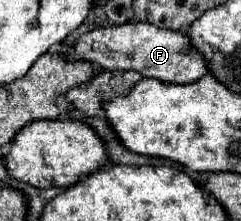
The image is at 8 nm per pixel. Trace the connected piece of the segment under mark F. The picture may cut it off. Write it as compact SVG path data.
M128 22L120 26L94 28L82 34L66 52L68 60L86 60L102 70L134 70L144 78L154 78L166 84L188 84L208 74L206 60L190 46L182 32L168 32L144 22Z

